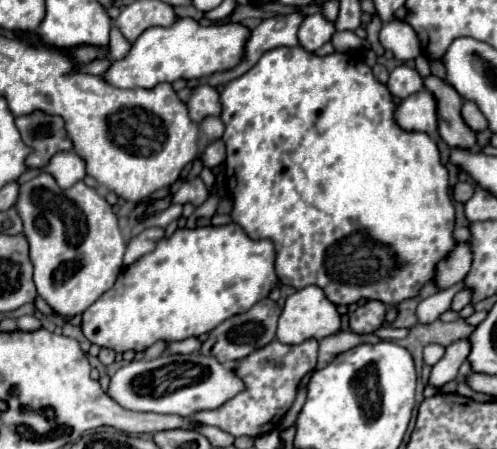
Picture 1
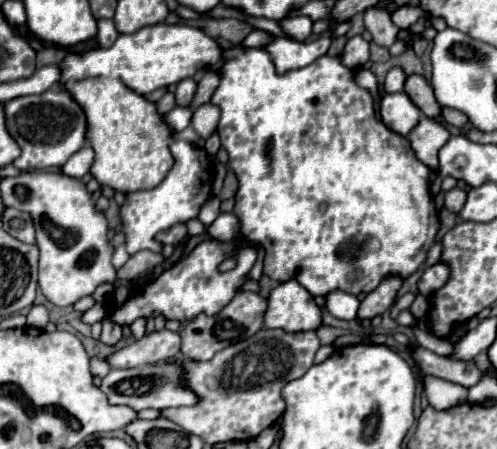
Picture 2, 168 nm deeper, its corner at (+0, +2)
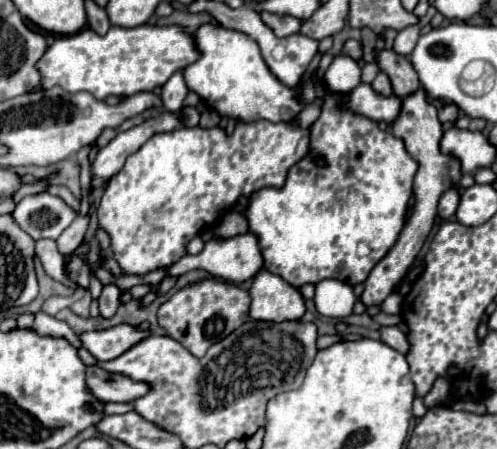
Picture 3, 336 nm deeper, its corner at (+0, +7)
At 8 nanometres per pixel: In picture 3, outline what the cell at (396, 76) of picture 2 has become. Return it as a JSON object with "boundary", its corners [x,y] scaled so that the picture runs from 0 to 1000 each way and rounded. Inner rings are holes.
{"boundary":[[[761,163],[761,167],[757,167],[757,176],[748,180],[748,198],[753,198],[761,212],[785,216],[785,212],[789,212],[789,194],[785,194],[781,167],[777,167],[777,163]]]}

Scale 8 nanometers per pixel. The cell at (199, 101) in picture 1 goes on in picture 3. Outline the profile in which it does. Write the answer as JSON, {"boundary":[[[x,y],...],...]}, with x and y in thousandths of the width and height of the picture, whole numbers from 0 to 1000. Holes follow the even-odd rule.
{"boundary":[[[354,158],[326,194],[326,207],[322,207],[322,220],[330,229],[330,243],[342,247],[342,252],[354,252],[366,243],[366,229],[378,212],[378,194],[370,185],[370,171],[366,171],[366,158]]]}

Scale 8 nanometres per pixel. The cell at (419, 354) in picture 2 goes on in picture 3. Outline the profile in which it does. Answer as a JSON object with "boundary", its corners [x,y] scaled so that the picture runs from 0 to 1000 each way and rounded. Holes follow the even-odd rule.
{"boundary":[[[797,724],[793,728],[765,728],[765,759],[805,786],[821,782],[821,755],[817,755],[813,737],[805,737],[805,728],[797,728]]]}

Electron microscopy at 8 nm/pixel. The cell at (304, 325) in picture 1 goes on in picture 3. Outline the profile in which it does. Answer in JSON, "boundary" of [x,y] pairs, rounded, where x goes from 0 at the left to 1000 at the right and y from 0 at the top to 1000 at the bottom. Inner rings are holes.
{"boundary":[[[527,599],[503,644],[503,706],[519,715],[575,715],[604,710],[616,693],[612,661],[563,612]]]}

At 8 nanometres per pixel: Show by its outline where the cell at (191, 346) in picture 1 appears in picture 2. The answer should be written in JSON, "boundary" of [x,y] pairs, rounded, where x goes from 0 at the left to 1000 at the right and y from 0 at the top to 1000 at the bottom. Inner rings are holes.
{"boundary":[[[330,731],[326,739],[306,739],[302,748],[290,748],[286,757],[270,762],[266,771],[225,788],[217,797],[217,811],[229,820],[274,820],[290,811],[330,806],[358,788],[362,788],[362,748]]]}

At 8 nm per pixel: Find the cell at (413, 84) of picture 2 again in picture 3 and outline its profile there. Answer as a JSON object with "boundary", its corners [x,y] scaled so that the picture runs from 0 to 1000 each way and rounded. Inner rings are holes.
{"boundary":[[[753,109],[753,127],[765,158],[777,163],[789,180],[789,207],[797,216],[809,220],[845,194],[841,163],[813,122],[801,122],[789,109]]]}

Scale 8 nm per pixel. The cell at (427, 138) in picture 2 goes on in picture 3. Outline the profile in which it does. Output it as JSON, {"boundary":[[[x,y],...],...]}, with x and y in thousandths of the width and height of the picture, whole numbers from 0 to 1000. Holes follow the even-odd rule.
{"boundary":[[[841,198],[837,207],[825,207],[821,216],[809,220],[809,243],[805,243],[797,269],[785,278],[785,292],[813,314],[817,336],[841,363],[841,381],[837,381],[837,394],[833,394],[833,443],[837,443],[837,452],[833,452],[829,479],[821,483],[813,510],[805,514],[805,528],[801,528],[797,546],[757,586],[757,595],[748,599],[740,621],[732,626],[732,653],[728,653],[724,670],[736,684],[765,679],[789,653],[793,635],[817,612],[821,595],[833,586],[841,559],[849,555],[849,546],[853,546],[853,537],[857,537],[857,528],[861,528],[861,519],[873,501],[877,457],[881,457],[885,434],[897,421],[918,416],[926,394],[930,394],[926,372],[901,372],[905,350],[885,341],[881,318],[885,318],[885,305],[889,305],[893,292],[889,292],[889,274],[877,261],[877,238],[861,225],[853,198]]]}

